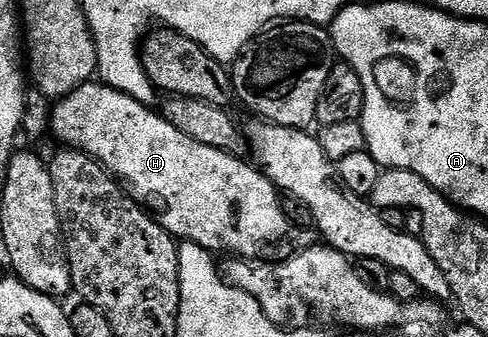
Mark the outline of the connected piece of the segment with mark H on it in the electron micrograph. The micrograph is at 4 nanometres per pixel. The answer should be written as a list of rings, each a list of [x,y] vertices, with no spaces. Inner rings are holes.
[[[91,82],[85,84],[84,86],[80,86],[77,88],[72,94],[68,94],[67,96],[63,96],[61,100],[57,101],[53,105],[52,111],[50,113],[50,127],[49,131],[52,133],[52,136],[55,136],[56,139],[59,140],[59,145],[68,147],[68,148],[77,148],[79,152],[83,152],[84,154],[88,154],[93,160],[97,160],[99,164],[103,164],[106,169],[110,171],[111,176],[117,178],[122,187],[126,189],[127,192],[130,193],[132,199],[135,200],[136,203],[142,205],[143,208],[146,209],[147,212],[150,213],[151,216],[154,217],[155,220],[158,221],[160,226],[164,226],[164,230],[168,230],[168,234],[174,237],[175,240],[179,242],[185,242],[188,244],[195,244],[196,246],[200,246],[201,248],[205,248],[207,252],[211,254],[219,254],[218,252],[230,252],[226,254],[233,254],[235,257],[238,258],[258,258],[263,255],[262,252],[265,250],[269,244],[274,244],[277,240],[282,240],[286,236],[286,231],[291,231],[292,225],[289,220],[287,220],[286,215],[284,214],[284,210],[280,206],[280,202],[278,201],[278,197],[280,195],[277,188],[274,187],[274,183],[271,182],[265,176],[262,171],[260,171],[253,163],[245,164],[247,161],[243,159],[243,157],[235,156],[233,152],[225,152],[224,150],[216,150],[212,146],[204,146],[200,142],[196,142],[192,138],[188,138],[188,134],[180,134],[180,130],[176,130],[176,126],[172,126],[172,122],[168,122],[162,117],[161,111],[155,110],[153,107],[141,104],[140,102],[136,102],[136,98],[132,98],[128,94],[124,94],[120,90],[116,90],[115,88],[111,88],[109,84],[105,82]]]

